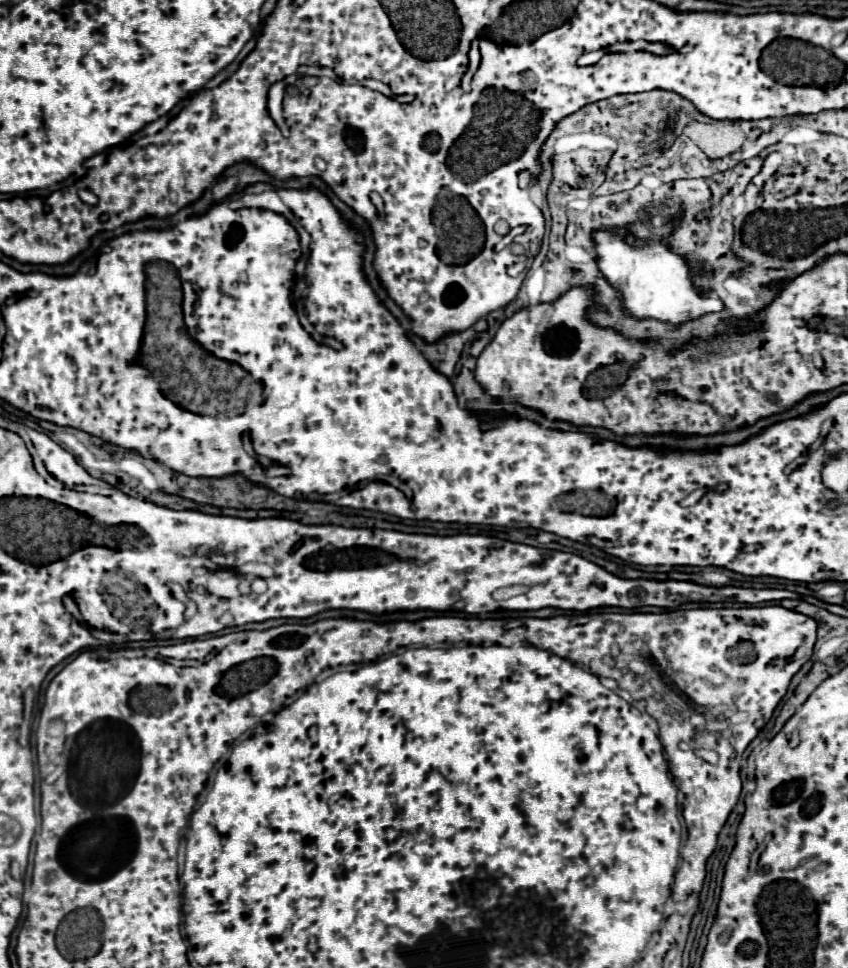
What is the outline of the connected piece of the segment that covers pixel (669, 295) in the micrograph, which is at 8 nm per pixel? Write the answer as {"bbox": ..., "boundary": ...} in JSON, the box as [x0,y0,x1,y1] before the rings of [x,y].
{"bbox":[593,215,723,323],"boundary":[[[655,215],[655,221],[649,219],[649,223],[639,221],[631,225],[631,231],[641,241],[645,241],[643,247],[633,249],[623,241],[627,229],[617,229],[613,233],[595,231],[593,241],[597,245],[597,261],[601,273],[623,291],[625,305],[633,315],[681,323],[685,319],[699,317],[701,313],[723,309],[723,303],[719,299],[703,297],[693,291],[693,285],[689,283],[689,273],[693,273],[693,269],[683,261],[683,257],[671,253],[665,245],[661,245],[661,241],[673,231],[671,225],[665,225],[665,219],[661,215]]]}

